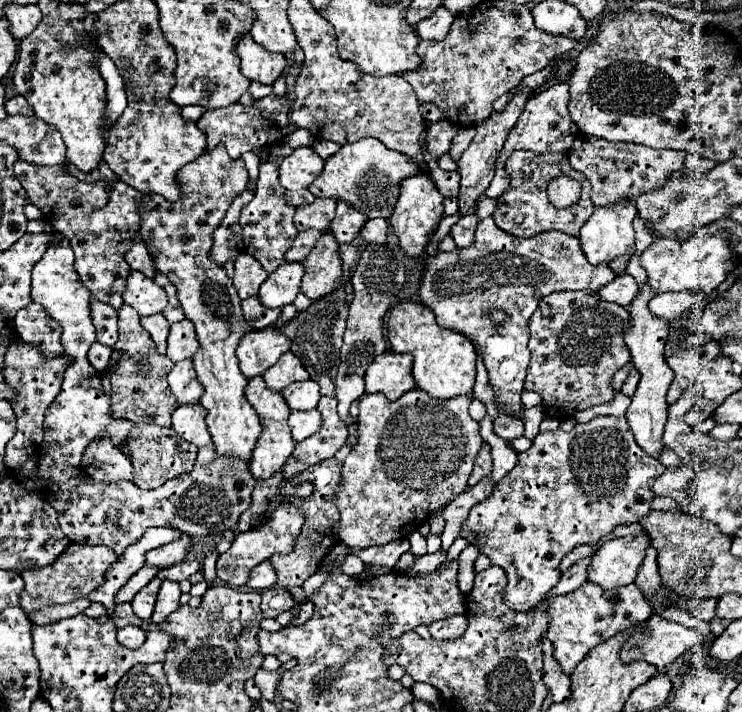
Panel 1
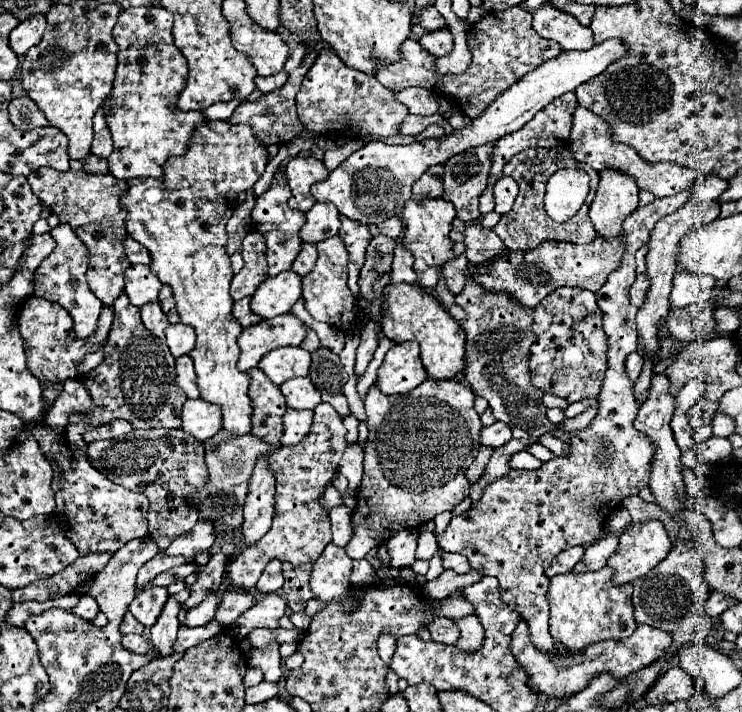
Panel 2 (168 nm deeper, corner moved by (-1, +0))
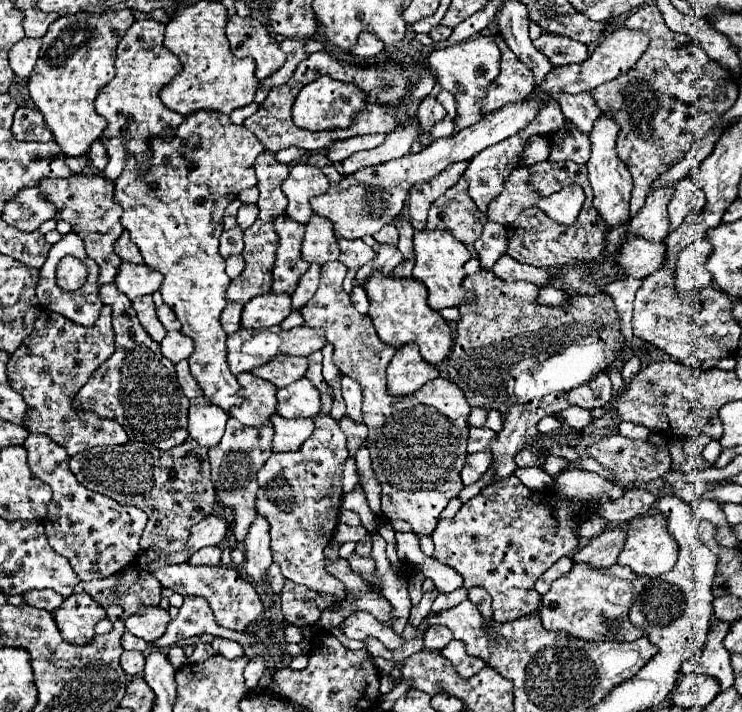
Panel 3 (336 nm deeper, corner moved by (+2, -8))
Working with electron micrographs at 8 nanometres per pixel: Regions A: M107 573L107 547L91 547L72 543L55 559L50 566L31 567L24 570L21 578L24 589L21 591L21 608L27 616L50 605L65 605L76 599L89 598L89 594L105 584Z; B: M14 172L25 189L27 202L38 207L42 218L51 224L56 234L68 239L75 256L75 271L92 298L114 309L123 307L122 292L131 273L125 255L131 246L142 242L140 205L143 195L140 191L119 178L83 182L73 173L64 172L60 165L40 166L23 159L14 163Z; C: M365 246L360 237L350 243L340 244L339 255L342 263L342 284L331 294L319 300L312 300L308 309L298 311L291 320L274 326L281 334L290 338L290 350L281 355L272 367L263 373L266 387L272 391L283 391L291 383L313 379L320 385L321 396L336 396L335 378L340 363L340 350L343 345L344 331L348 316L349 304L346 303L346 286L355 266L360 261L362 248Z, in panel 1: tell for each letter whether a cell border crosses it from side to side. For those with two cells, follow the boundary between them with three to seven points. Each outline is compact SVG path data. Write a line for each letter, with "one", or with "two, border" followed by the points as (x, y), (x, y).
A: one
B: one
C: two, border (290, 349), (302, 362), (310, 377)

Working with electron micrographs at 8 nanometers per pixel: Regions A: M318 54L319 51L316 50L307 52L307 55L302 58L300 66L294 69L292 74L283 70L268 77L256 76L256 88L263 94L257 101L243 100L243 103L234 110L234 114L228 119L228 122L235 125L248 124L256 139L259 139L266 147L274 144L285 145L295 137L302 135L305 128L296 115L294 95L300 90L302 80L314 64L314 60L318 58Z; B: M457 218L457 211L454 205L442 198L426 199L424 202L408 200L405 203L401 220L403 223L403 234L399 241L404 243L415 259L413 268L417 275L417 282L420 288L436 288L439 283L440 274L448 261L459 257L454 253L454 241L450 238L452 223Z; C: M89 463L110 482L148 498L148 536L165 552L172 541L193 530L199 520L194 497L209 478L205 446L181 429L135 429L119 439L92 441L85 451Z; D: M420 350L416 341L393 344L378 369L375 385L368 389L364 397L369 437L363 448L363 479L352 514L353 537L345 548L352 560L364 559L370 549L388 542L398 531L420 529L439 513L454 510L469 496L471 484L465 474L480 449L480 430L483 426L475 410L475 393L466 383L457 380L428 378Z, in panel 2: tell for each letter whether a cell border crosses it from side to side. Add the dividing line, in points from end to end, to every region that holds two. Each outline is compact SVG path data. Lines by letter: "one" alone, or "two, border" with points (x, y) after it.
A: two, border (289, 74), (281, 86), (263, 94)
B: one
C: one
D: two, border (427, 378), (406, 393), (386, 394), (375, 386)

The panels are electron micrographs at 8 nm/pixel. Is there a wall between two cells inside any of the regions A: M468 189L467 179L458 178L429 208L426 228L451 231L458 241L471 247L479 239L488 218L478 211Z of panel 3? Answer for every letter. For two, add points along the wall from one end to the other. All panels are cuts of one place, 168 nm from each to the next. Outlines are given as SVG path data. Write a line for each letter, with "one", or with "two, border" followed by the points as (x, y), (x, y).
A: one

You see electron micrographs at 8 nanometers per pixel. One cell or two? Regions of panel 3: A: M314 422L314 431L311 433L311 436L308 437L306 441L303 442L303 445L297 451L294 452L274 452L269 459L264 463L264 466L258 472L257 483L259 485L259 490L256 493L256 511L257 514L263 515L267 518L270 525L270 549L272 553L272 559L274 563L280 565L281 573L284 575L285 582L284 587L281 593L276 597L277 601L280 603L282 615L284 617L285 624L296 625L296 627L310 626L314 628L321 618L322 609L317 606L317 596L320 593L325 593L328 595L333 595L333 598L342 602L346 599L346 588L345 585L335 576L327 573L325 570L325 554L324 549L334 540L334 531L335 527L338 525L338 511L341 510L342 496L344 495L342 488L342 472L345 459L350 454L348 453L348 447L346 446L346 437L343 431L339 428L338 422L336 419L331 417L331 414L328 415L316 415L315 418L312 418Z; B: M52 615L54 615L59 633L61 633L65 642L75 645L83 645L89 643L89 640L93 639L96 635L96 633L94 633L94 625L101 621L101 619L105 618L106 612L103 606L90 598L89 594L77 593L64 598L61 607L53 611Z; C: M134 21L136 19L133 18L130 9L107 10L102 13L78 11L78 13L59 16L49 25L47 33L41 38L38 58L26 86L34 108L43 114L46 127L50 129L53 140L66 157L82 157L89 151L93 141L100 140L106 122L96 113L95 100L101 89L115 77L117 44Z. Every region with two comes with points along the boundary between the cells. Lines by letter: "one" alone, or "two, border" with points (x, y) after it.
A: two, border (286, 578), (303, 585), (319, 593)
B: one
C: one

